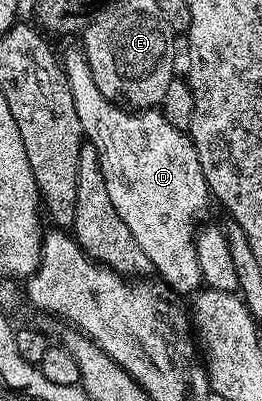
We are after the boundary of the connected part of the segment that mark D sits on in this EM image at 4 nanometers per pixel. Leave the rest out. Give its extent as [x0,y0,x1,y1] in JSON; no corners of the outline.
[64,49,212,295]

